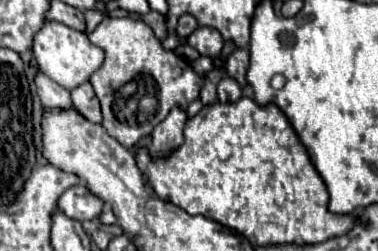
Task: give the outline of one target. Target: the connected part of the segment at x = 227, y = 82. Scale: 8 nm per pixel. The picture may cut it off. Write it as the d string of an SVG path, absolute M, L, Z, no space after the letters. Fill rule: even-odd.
M224 76L224 78L220 80L220 84L218 84L218 100L226 104L226 102L236 102L240 96L242 96L240 84L238 84L234 78Z

